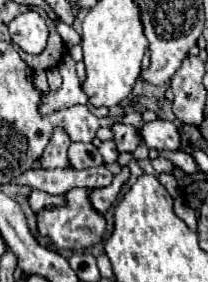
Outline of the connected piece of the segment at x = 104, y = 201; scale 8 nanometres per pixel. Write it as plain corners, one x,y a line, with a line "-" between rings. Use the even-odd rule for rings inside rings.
123,166
121,168
121,172
113,178
113,182
109,184
109,186
105,186
105,188
95,188
93,192
91,192
91,204
93,204
93,208
99,212
99,214
105,214
113,204
115,204
115,200
119,198
119,192
121,192
121,188
123,188
123,184
129,180
129,166

